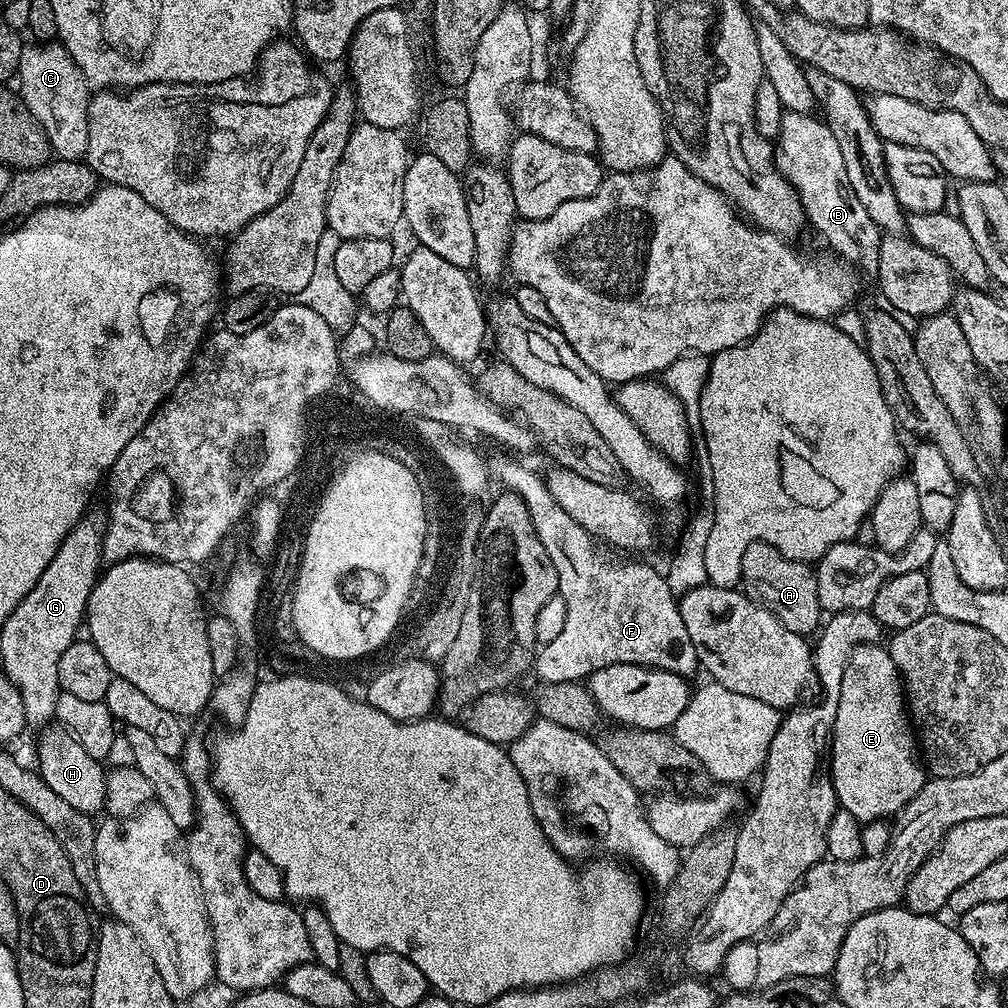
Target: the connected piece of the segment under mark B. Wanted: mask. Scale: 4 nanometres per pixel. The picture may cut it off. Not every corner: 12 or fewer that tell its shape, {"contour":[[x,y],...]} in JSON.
{"contour":[[781,115],[773,164],[833,253],[874,278],[882,233],[833,131]]}

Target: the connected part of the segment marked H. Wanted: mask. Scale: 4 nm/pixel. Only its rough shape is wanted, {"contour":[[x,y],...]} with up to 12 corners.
{"contour":[[45,727],[40,776],[75,810],[103,813],[105,765]]}

